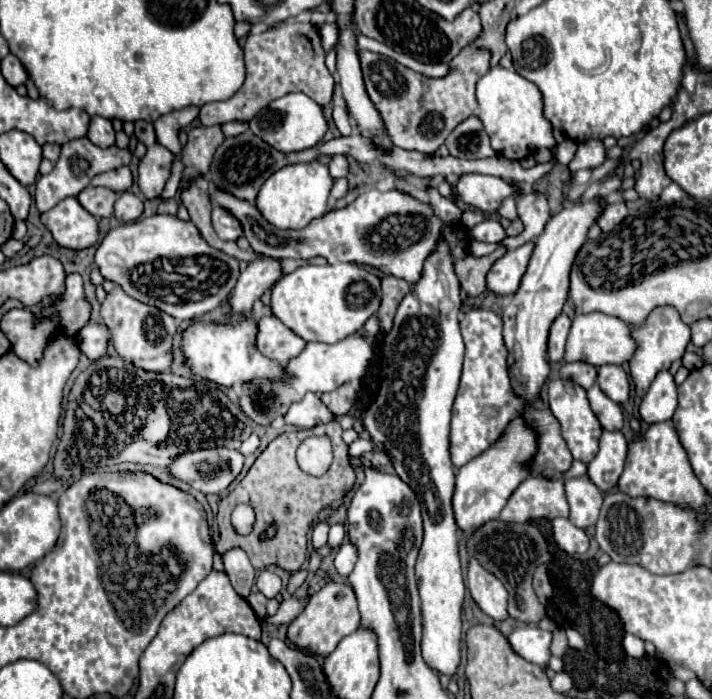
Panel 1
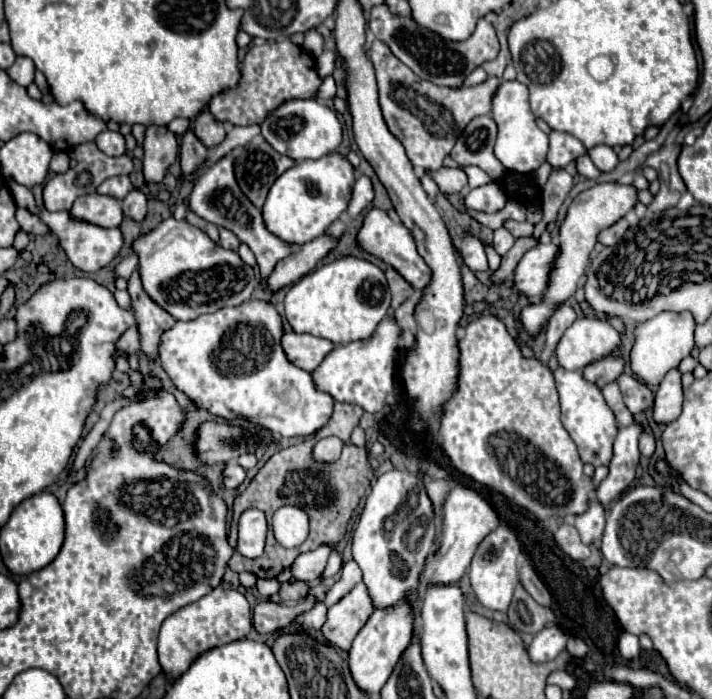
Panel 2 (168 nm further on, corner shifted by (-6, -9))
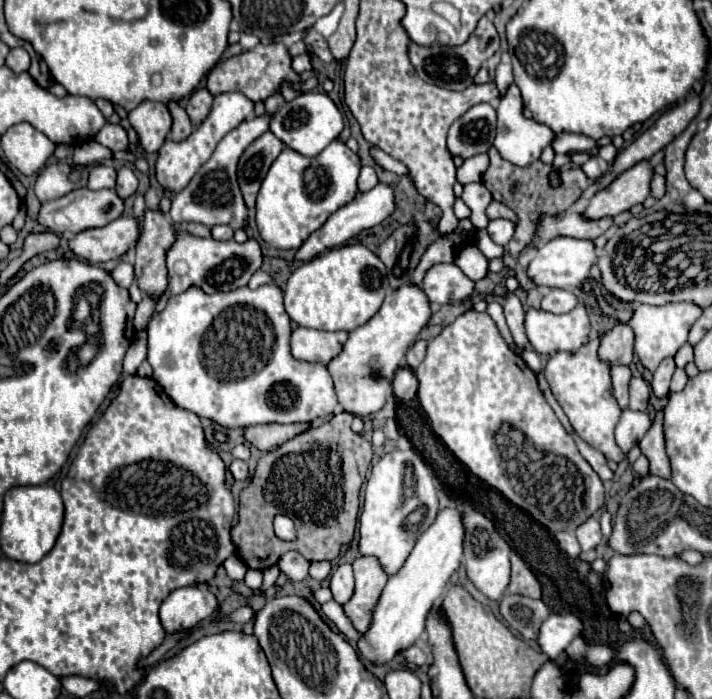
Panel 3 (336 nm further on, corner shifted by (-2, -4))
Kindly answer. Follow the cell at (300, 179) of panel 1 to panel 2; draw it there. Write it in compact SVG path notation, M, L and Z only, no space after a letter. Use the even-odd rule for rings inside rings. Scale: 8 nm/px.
M330 153L318 161L300 161L286 169L270 187L262 217L266 229L288 245L304 245L320 237L346 211L356 183L354 167L340 153Z

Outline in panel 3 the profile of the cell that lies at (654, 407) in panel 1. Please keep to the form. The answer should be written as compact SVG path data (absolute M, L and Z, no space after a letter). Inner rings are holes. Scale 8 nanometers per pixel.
M666 358L658 370L654 372L654 378L650 382L652 386L652 392L656 394L656 398L666 398L670 394L670 380L672 380L672 374L674 374L674 358Z

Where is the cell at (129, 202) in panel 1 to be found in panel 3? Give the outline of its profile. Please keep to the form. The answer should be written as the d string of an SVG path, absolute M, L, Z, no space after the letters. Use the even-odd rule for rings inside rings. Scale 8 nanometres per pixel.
M124 166L122 170L118 170L118 184L116 184L116 194L126 200L128 196L136 194L138 192L138 178L134 176L134 172Z

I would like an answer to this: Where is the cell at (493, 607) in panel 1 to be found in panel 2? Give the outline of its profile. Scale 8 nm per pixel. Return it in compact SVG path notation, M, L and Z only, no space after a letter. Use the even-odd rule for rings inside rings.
M498 525L478 545L476 555L472 557L472 565L470 565L468 575L470 575L472 589L484 607L494 609L494 611L508 611L508 605L512 601L512 593L518 585L518 569L516 569L518 555L520 555L518 539L506 525Z

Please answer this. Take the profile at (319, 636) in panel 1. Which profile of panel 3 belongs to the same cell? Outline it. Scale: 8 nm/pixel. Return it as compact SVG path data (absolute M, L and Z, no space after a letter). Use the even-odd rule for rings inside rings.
M368 556L356 558L352 566L354 570L358 570L356 588L354 588L352 598L346 604L342 604L342 610L352 622L352 626L358 632L364 632L370 624L374 604L378 602L378 596L382 588L386 586L388 576L382 572L382 568L378 568L378 560L368 558Z

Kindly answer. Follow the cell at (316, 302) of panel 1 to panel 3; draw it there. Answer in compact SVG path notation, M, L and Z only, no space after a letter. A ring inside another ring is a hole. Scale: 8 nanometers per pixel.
M340 246L326 250L304 262L288 280L284 290L284 306L288 316L304 328L316 330L356 330L364 326L380 308L386 296L388 280L382 260L368 248Z

